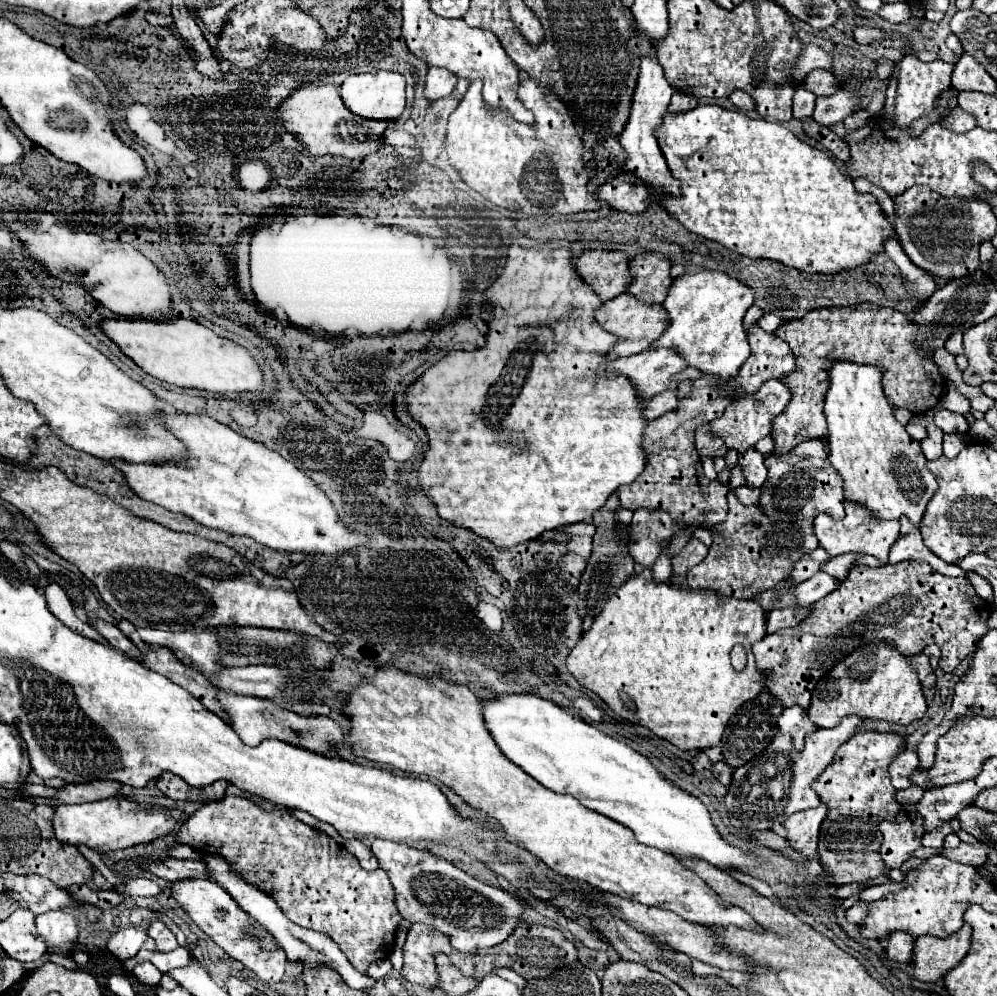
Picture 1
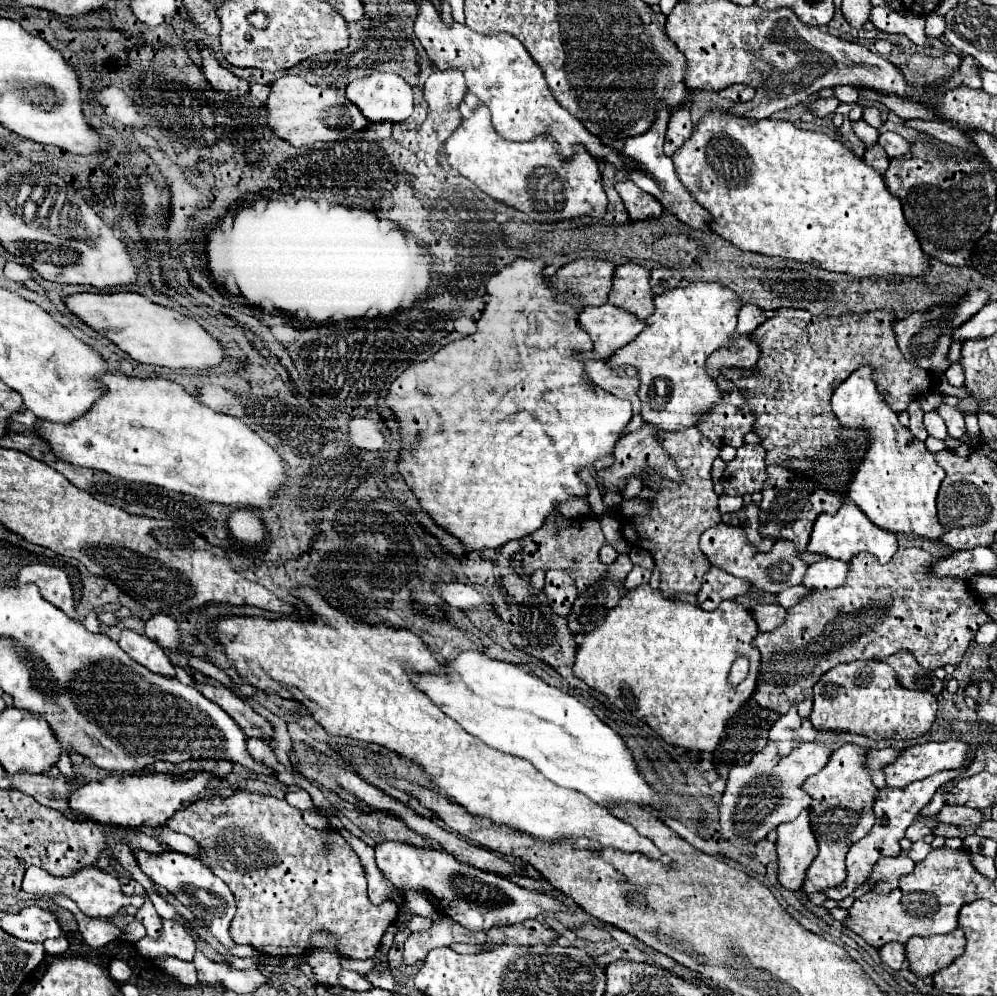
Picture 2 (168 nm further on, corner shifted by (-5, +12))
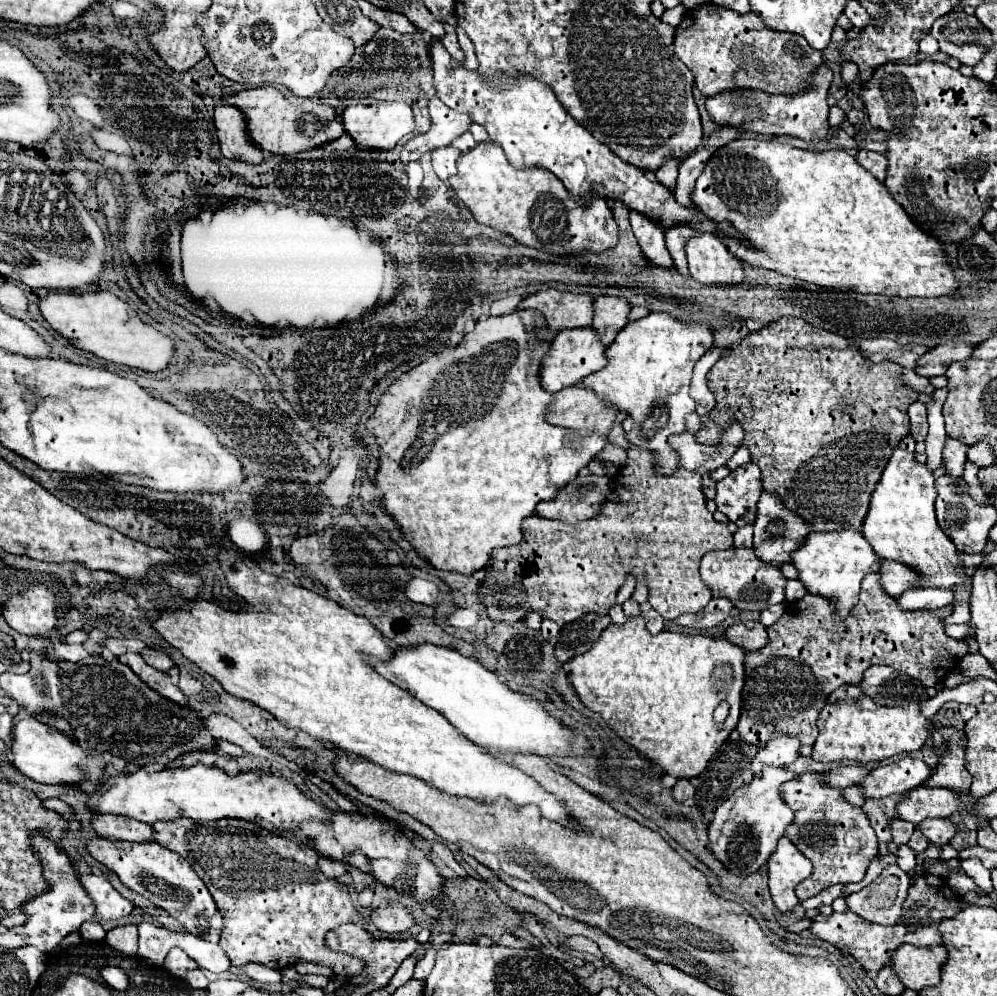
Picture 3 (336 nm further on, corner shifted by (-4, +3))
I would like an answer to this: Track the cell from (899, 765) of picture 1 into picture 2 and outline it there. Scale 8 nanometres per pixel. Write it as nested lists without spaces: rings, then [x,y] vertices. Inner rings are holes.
[[[871,749],[867,751],[867,759],[865,759],[865,765],[869,769],[885,769],[887,763],[895,761],[895,757],[899,757],[899,751],[897,749]]]

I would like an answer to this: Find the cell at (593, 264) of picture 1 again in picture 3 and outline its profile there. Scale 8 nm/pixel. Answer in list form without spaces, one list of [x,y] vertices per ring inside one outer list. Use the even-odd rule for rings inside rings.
[[[546,288],[526,296],[518,308],[542,310],[552,334],[564,328],[590,326],[594,320],[594,298],[592,294],[574,294],[568,290]]]

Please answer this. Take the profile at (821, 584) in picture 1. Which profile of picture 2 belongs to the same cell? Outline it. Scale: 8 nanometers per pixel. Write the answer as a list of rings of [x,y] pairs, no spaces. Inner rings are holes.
[[[799,585],[799,587],[789,587],[789,589],[781,591],[781,593],[777,593],[777,605],[789,609],[789,607],[795,605],[799,599],[803,599],[809,591],[811,591],[811,589],[803,587],[803,585]]]

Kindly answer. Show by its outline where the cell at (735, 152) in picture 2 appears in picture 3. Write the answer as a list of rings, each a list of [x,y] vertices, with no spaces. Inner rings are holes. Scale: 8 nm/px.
[[[760,136],[760,138],[744,138],[740,142],[740,146],[722,146],[718,148],[710,162],[706,164],[702,176],[696,180],[694,190],[690,194],[692,202],[698,206],[698,210],[712,222],[730,222],[736,230],[740,238],[734,236],[726,236],[726,234],[718,234],[718,238],[722,238],[722,242],[726,244],[726,248],[730,250],[730,254],[734,254],[738,260],[748,262],[752,266],[762,266],[768,270],[774,270],[778,274],[786,274],[792,278],[800,278],[818,286],[828,286],[828,288],[836,288],[836,290],[854,290],[854,292],[864,292],[864,294],[888,294],[888,296],[944,296],[944,294],[952,294],[958,288],[958,282],[954,280],[950,262],[942,250],[942,244],[924,234],[904,212],[904,208],[894,202],[894,198],[890,196],[890,192],[886,190],[886,186],[876,180],[870,172],[866,172],[854,156],[850,156],[844,150],[826,150],[826,152],[810,152],[810,150],[800,150],[794,148],[786,142],[776,140],[774,136]]]

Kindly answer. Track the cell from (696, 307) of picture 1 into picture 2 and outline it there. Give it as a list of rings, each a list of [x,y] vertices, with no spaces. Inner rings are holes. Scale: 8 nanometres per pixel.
[[[689,283],[687,287],[681,287],[681,289],[677,287],[663,295],[653,297],[653,305],[655,305],[653,315],[649,315],[645,319],[647,327],[625,347],[617,349],[609,357],[607,363],[619,375],[623,375],[625,367],[629,367],[629,365],[637,369],[637,377],[641,383],[637,389],[637,397],[641,399],[641,405],[643,405],[641,407],[643,423],[655,425],[655,429],[659,429],[659,431],[675,433],[675,431],[683,431],[683,429],[679,429],[679,425],[681,427],[697,425],[699,423],[697,417],[707,415],[715,405],[719,405],[721,395],[719,395],[715,381],[705,373],[705,361],[713,351],[731,345],[729,335],[737,327],[737,313],[741,309],[741,301],[739,301],[739,297],[735,297],[735,293],[731,293],[731,289],[727,289],[719,283]]]

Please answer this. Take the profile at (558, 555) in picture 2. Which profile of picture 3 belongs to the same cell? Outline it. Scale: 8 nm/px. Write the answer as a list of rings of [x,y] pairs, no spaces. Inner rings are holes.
[[[632,446],[628,448],[626,466],[614,478],[614,486],[620,502],[606,502],[598,516],[570,526],[534,514],[522,522],[524,540],[520,544],[498,548],[492,552],[492,558],[488,562],[490,572],[482,580],[482,588],[478,592],[492,620],[512,624],[526,618],[530,610],[536,610],[542,618],[550,618],[556,624],[564,626],[586,612],[608,614],[628,572],[632,572],[636,578],[642,576],[646,580],[646,586],[650,590],[648,600],[666,622],[676,620],[682,614],[698,612],[712,600],[710,588],[698,574],[700,558],[710,550],[732,548],[732,532],[726,524],[716,522],[714,516],[708,512],[702,476],[682,466],[678,466],[678,470],[670,476],[658,474],[654,452]]]

